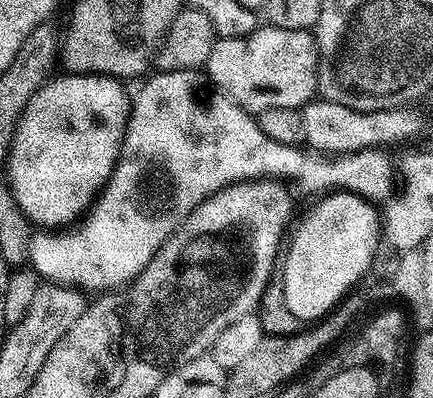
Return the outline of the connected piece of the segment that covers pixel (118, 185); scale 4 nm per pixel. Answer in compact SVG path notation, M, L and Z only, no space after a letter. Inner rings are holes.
M195 69L169 73L156 71L144 83L140 94L137 97L135 94L131 102L128 126L112 177L96 198L90 212L79 222L78 227L67 231L33 232L28 261L41 278L55 285L79 287L84 291L112 289L115 285L127 286L148 266L150 259L154 259L156 252L168 242L176 228L219 189L236 185L236 177L252 177L252 173L288 173L291 177L300 177L308 189L333 185L337 191L357 193L359 197L373 203L387 202L393 196L392 184L395 181L397 184L398 173L395 168L392 170L392 161L384 154L387 152L363 149L357 153L331 157L317 155L312 151L303 153L303 148L294 145L274 143L274 139L266 139L266 135L262 135L262 129L258 127L253 114L213 88L207 76Z

